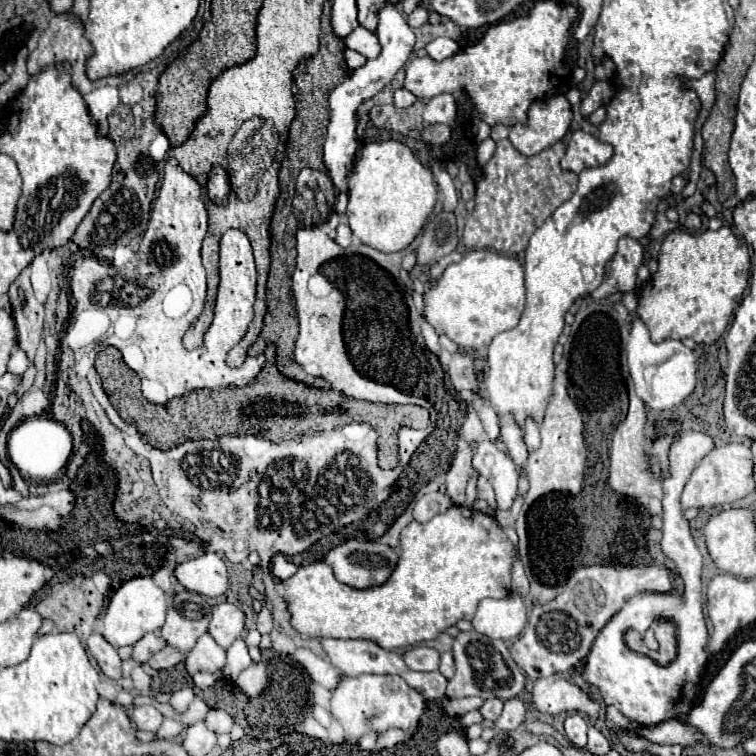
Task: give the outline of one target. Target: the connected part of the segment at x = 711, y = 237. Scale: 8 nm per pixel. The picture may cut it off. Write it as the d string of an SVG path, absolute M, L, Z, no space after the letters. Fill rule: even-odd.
M721 227L717 231L707 229L695 235L687 231L671 231L661 245L659 269L651 277L651 285L647 283L639 293L637 313L641 321L645 321L645 325L649 327L653 341L663 341L665 337L669 339L689 337L695 343L709 345L717 341L727 329L731 315L739 305L745 287L749 285L749 269L751 269L749 249L729 227Z

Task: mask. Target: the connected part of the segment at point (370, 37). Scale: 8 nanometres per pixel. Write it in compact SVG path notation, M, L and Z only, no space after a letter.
M357 27L347 39L345 39L345 45L357 53L361 53L363 57L367 59L375 59L379 55L379 41L377 41L377 35L363 29L363 27Z

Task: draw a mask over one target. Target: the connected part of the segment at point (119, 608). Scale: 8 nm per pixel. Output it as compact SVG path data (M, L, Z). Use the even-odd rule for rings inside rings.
M133 577L125 581L109 599L105 619L103 619L103 637L117 649L121 645L135 645L145 633L161 629L165 623L167 595L153 583L151 577Z

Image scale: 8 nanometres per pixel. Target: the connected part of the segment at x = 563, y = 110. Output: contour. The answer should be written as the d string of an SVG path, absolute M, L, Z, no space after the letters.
M555 95L531 105L527 125L513 125L509 141L523 155L537 155L565 137L571 119L569 101L563 95Z

